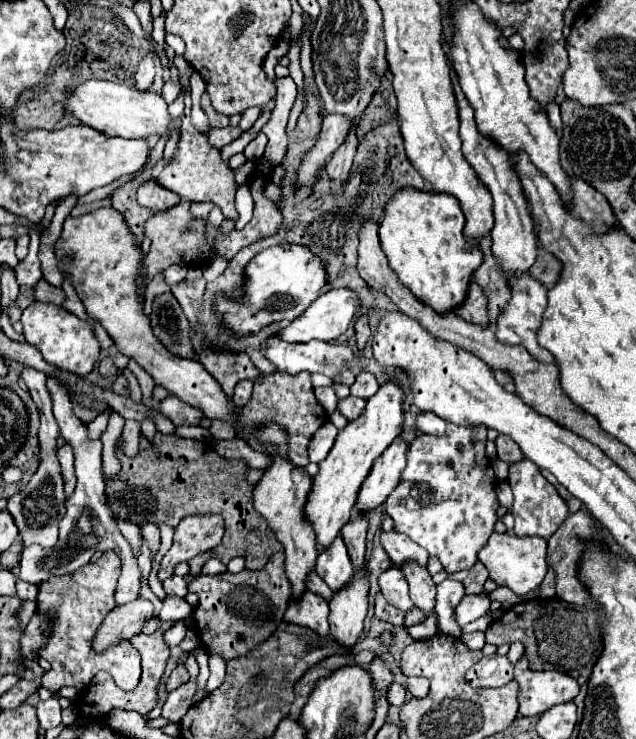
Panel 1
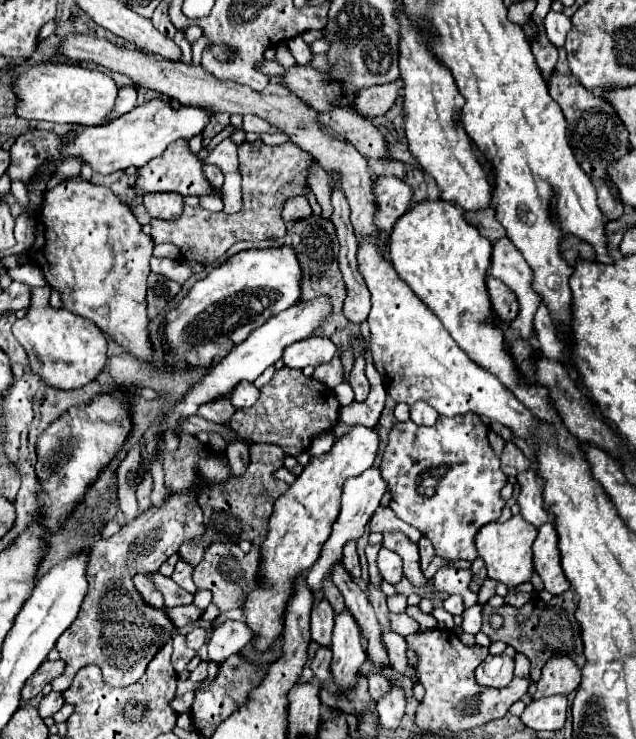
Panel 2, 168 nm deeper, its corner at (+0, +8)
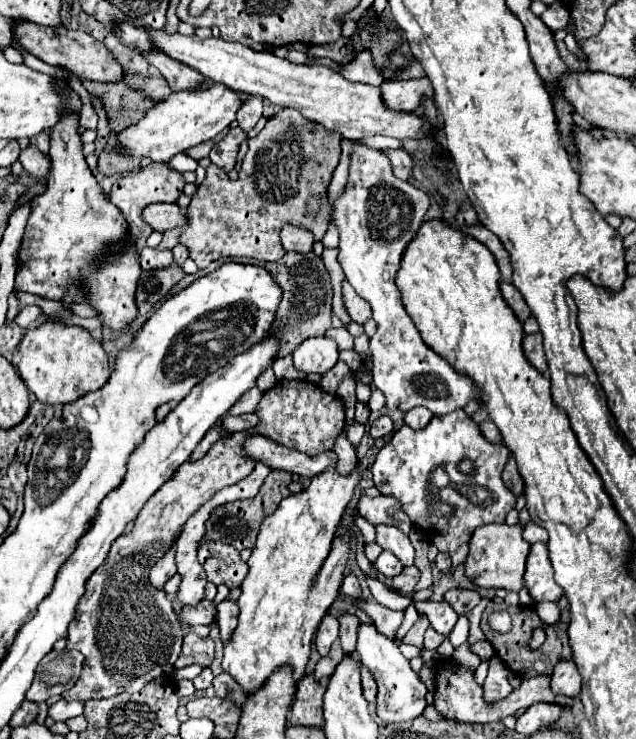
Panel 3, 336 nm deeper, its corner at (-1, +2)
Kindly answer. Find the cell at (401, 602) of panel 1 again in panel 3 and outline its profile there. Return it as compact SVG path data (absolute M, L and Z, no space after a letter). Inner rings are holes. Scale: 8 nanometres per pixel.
M383 551L383 553L377 557L375 567L377 567L385 577L395 577L395 575L403 569L403 565L397 563L397 557L395 557L395 555L389 555L389 551Z

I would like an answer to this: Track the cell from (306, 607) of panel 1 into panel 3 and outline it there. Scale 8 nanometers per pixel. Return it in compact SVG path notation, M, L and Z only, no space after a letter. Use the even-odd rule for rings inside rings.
M325 615L317 629L317 637L315 637L315 647L321 657L325 657L329 653L329 647L337 637L339 637L339 621L331 615Z

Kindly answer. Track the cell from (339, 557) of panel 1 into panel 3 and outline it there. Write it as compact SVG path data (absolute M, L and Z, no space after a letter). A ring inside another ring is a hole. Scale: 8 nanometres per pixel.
M361 623L359 625L359 637L357 637L357 653L361 663L373 673L375 681L377 681L377 715L387 721L387 723L397 723L397 721L409 721L415 719L419 715L423 715L427 701L427 687L425 683L419 679L419 675L411 669L409 661L401 655L399 645L381 635L371 623Z

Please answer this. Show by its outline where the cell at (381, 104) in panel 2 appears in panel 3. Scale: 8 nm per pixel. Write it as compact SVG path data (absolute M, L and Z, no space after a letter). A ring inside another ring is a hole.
M427 77L381 83L383 101L395 111L415 111L425 99L433 99L433 87Z

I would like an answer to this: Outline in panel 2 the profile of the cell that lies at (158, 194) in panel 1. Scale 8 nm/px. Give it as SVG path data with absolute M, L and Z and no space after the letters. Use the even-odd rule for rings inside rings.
M144 193L142 203L150 217L176 219L182 213L184 197L180 197L178 193Z

